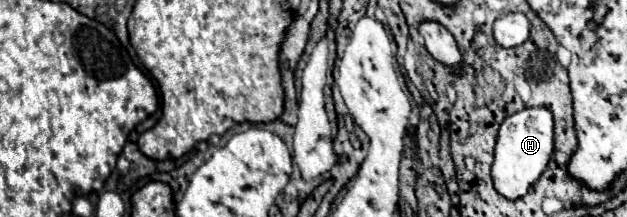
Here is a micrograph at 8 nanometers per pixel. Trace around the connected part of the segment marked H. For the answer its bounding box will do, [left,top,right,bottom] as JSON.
[492,107,554,201]

